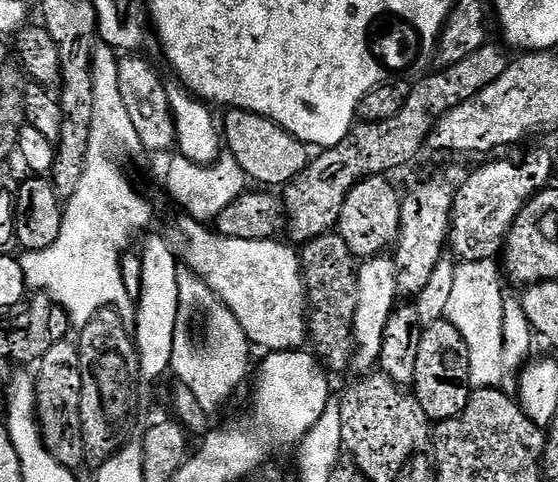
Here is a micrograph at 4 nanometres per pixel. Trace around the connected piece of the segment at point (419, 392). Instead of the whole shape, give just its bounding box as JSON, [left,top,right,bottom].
[412,319,473,422]

